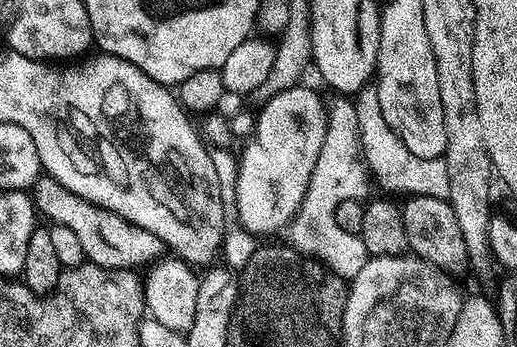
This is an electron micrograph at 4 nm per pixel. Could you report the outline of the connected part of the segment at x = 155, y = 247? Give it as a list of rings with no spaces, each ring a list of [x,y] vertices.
[[[51,176],[39,177],[32,187],[32,197],[41,217],[43,214],[44,217],[51,218],[46,220],[53,225],[72,228],[72,232],[76,232],[87,262],[113,270],[134,270],[138,266],[145,267],[157,261],[163,255],[164,245],[152,232],[124,220],[124,216],[104,206],[82,198]]]

